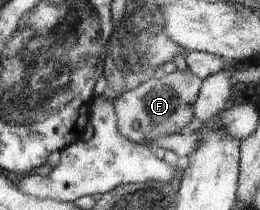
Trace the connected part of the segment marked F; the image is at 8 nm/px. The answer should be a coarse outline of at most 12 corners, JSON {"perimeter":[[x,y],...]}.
{"perimeter":[[189,68],[113,104],[119,132],[151,147],[193,118],[202,79]]}

